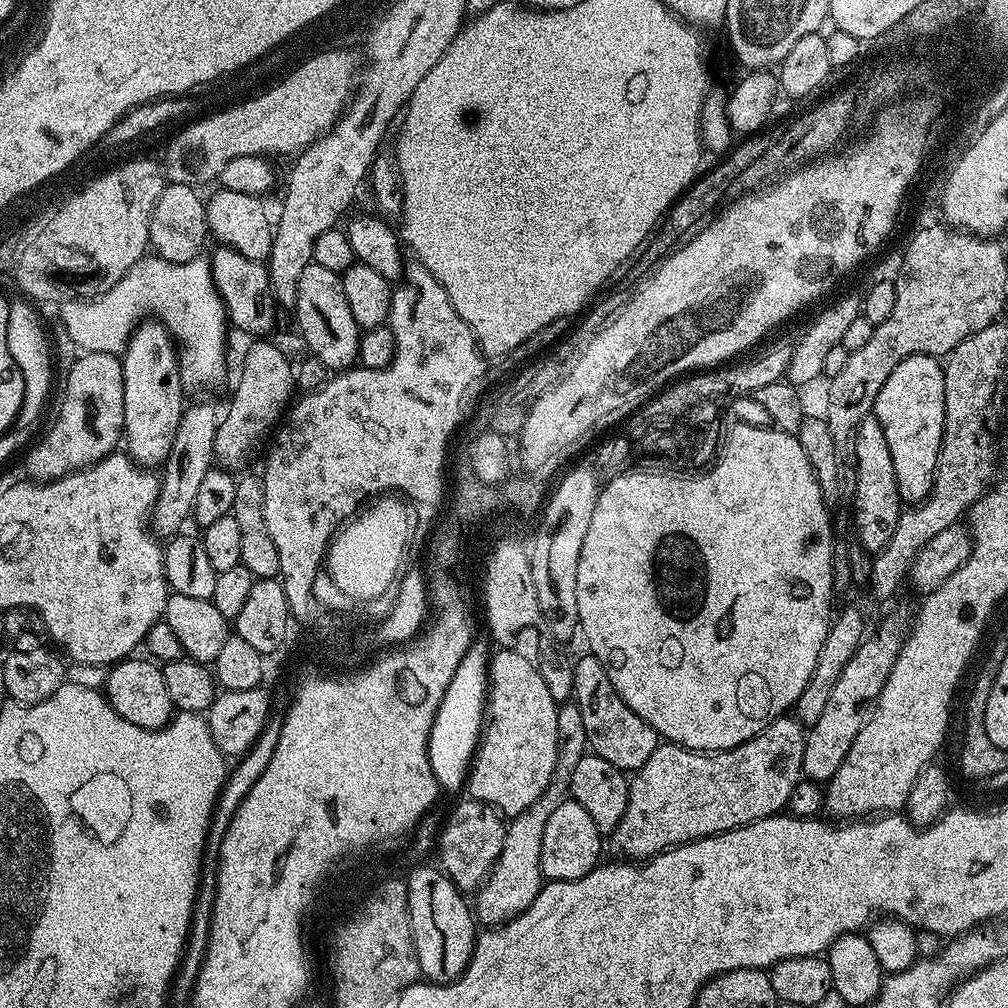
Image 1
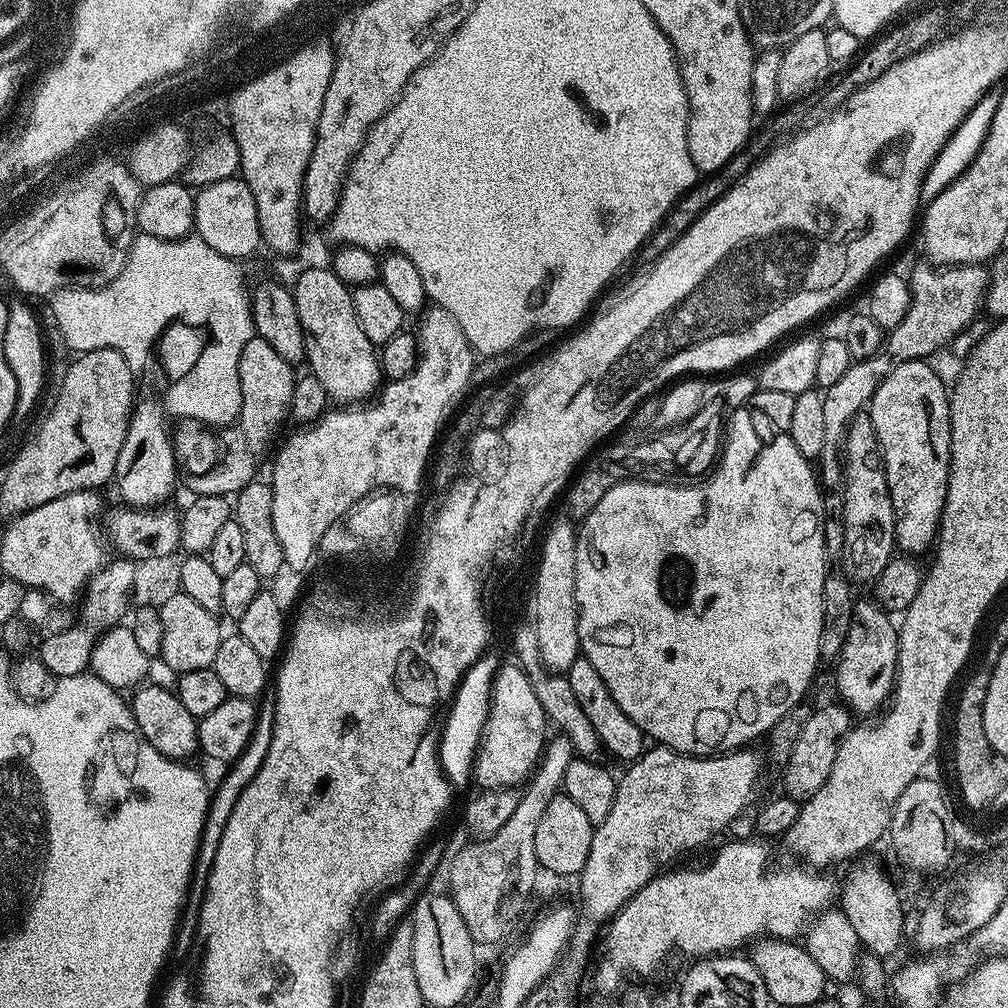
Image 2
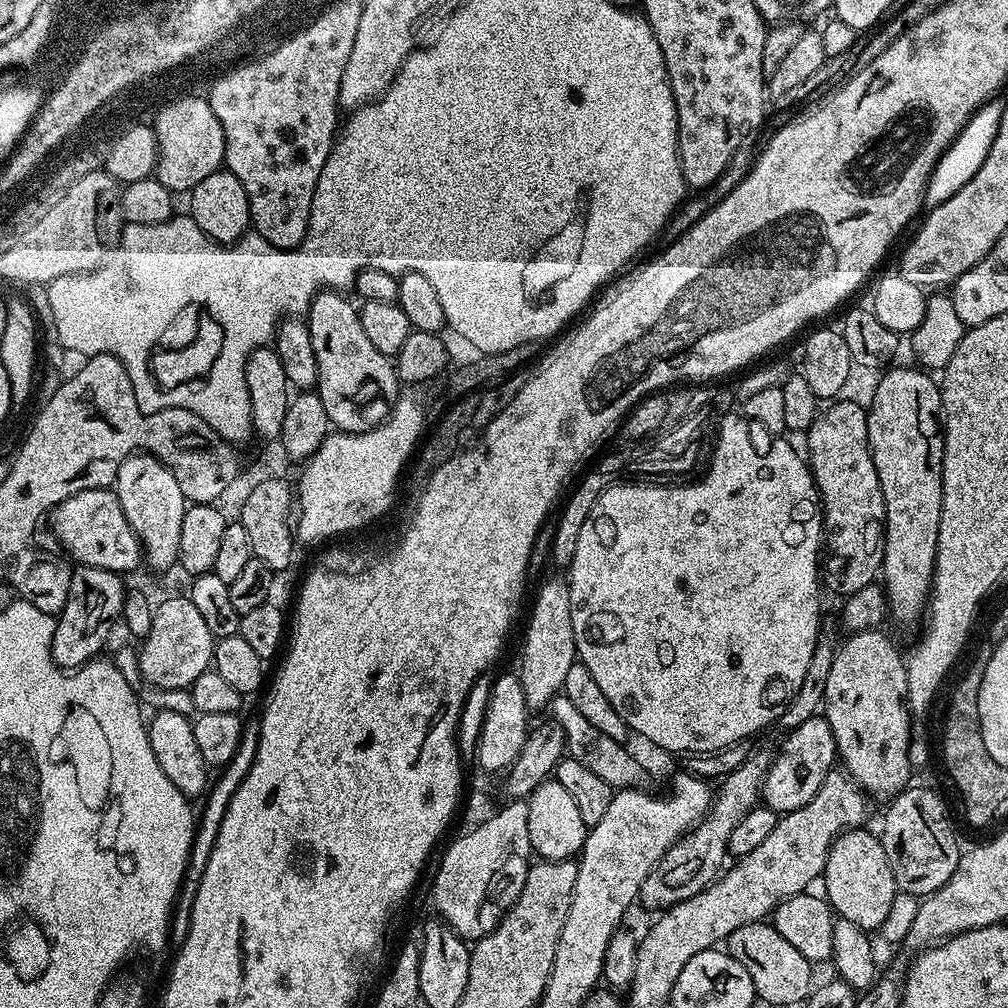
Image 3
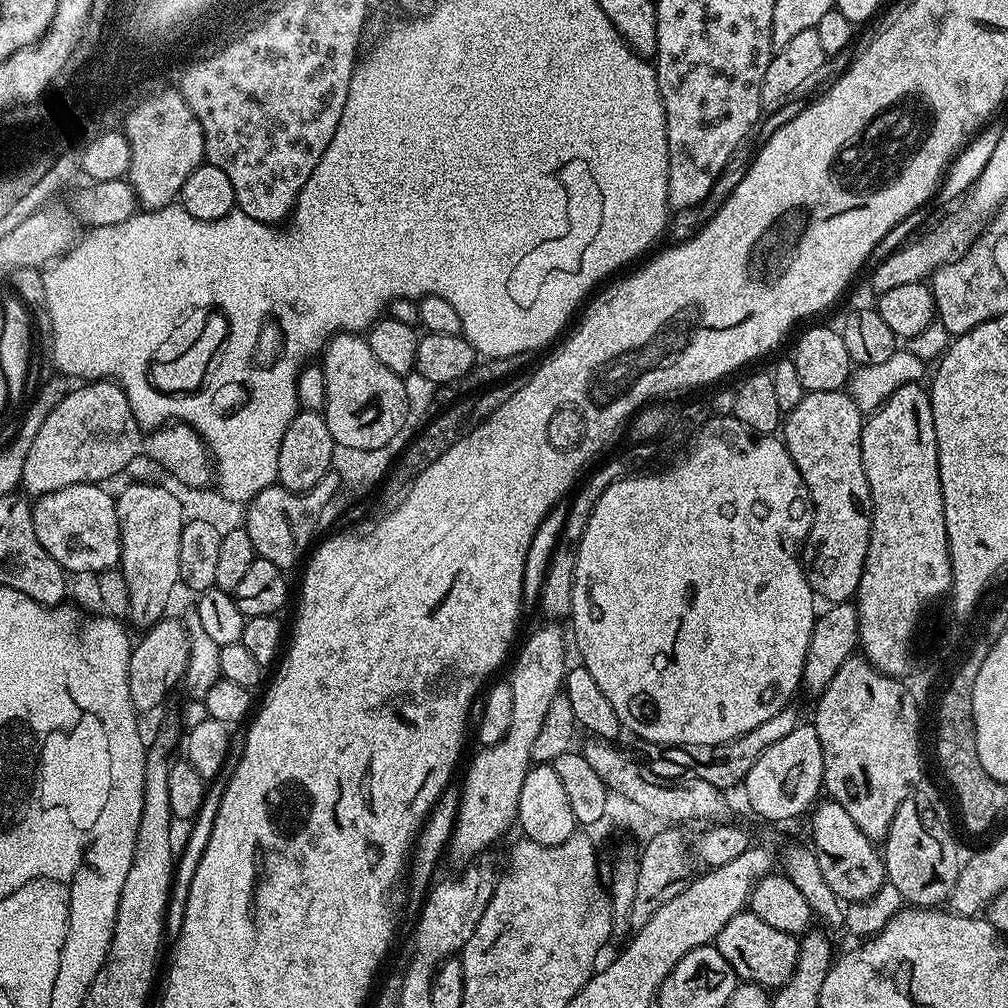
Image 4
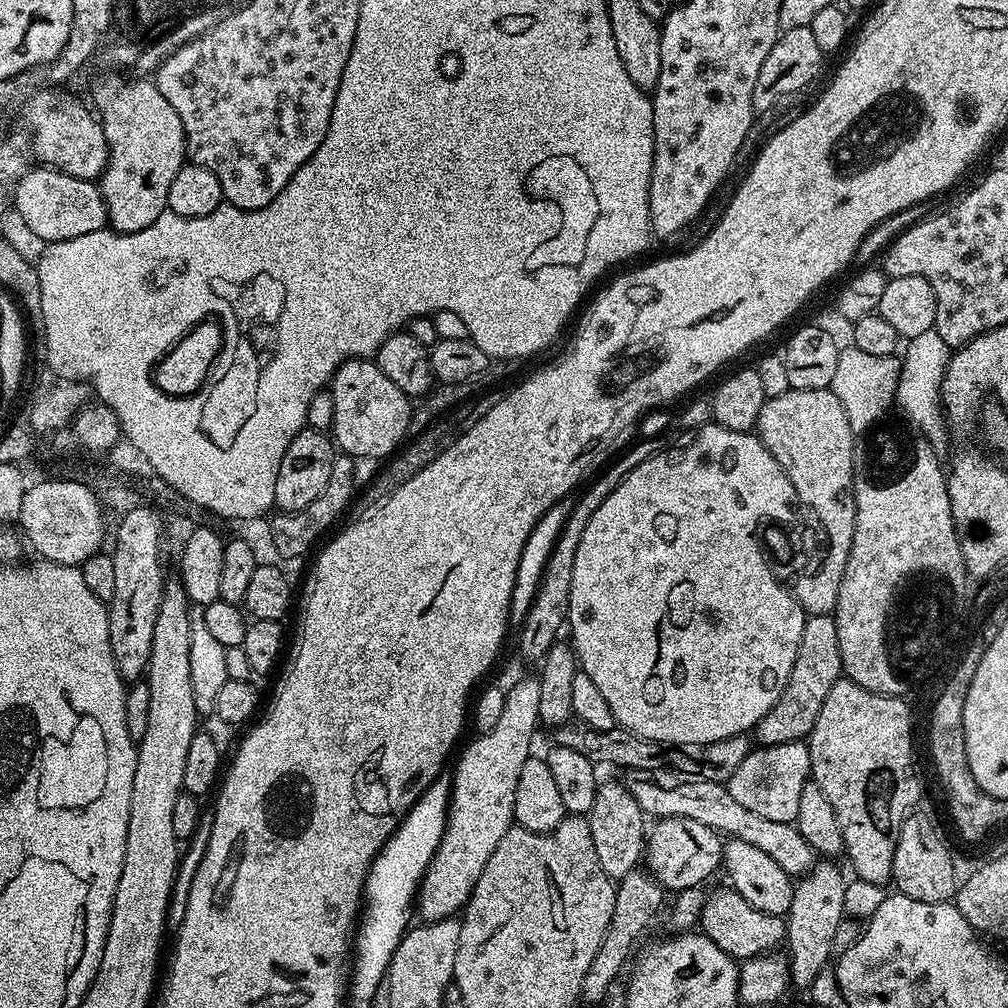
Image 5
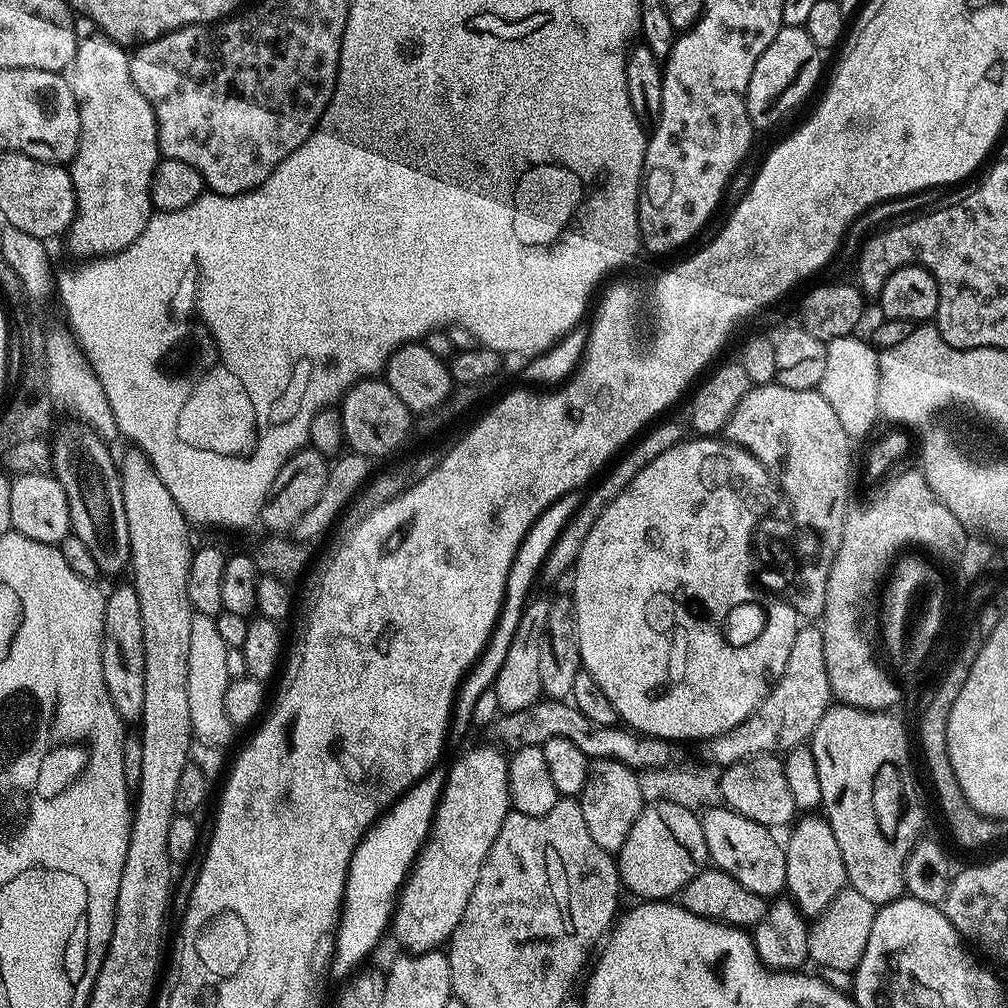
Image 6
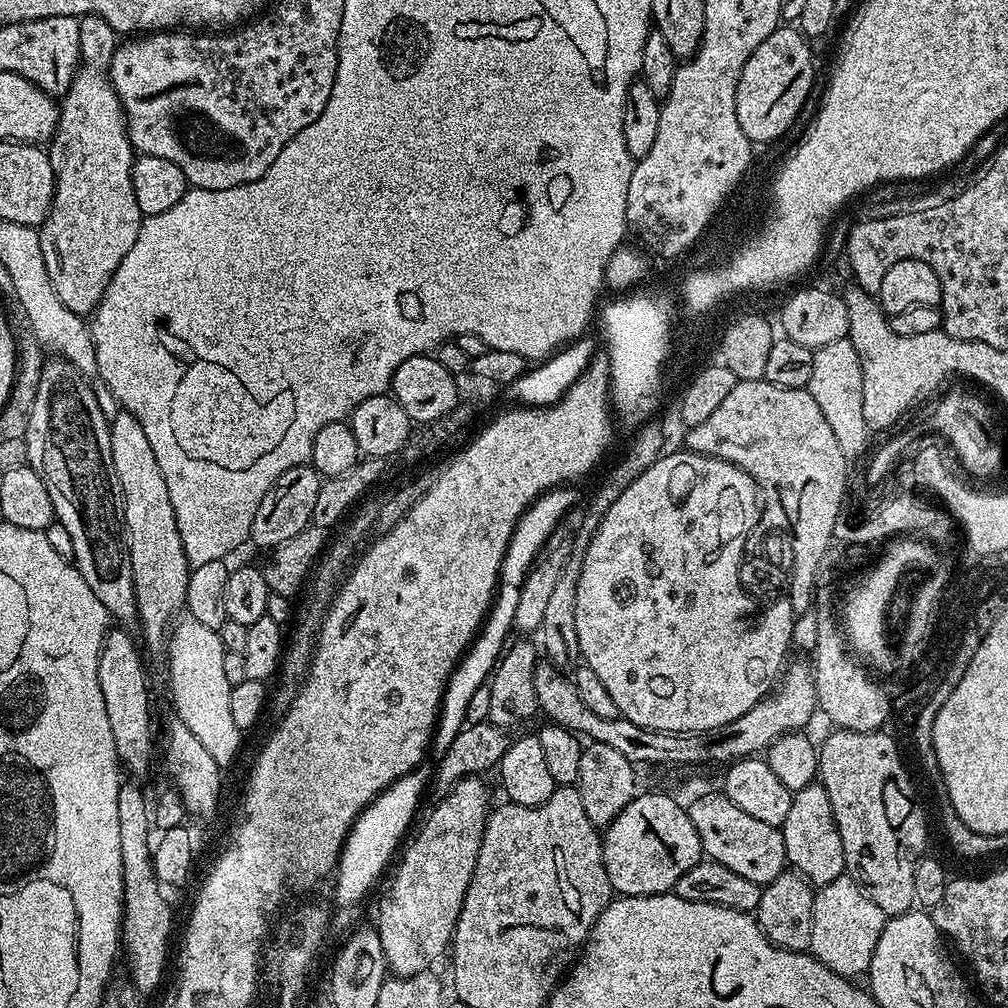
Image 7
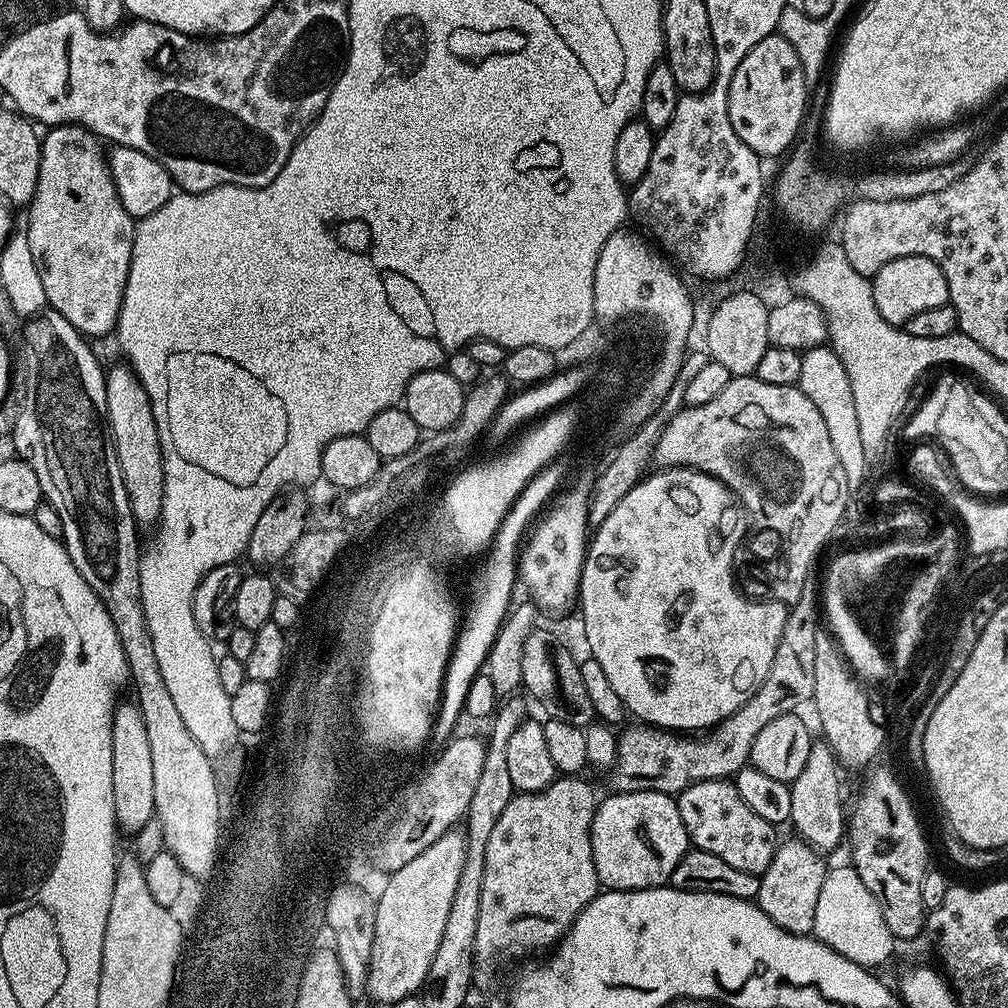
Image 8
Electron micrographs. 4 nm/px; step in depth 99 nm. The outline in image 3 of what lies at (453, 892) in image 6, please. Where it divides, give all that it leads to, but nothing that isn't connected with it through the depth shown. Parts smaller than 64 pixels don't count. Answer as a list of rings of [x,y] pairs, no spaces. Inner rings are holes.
[[[548,580],[540,588],[536,601],[532,604],[532,617],[528,620],[528,629],[524,632],[524,653],[520,656],[520,685],[524,691],[524,697],[528,700],[529,709],[547,709],[555,696],[561,695],[566,673],[570,666],[577,663],[576,643],[574,642],[574,622],[570,618],[570,594],[568,584],[560,580]]]

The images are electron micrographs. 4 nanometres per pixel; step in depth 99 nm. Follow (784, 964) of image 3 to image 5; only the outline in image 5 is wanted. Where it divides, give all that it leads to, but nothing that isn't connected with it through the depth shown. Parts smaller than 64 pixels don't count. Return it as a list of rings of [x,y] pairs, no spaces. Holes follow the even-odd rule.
[[[725,886],[717,890],[713,896],[707,897],[704,908],[698,917],[699,931],[710,938],[710,942],[714,942],[714,946],[718,946],[725,954],[731,956],[737,962],[752,960],[755,956],[765,955],[769,951],[771,944],[783,945],[786,940],[786,920],[784,916],[775,916],[774,914],[766,914],[762,910],[754,910],[754,906],[750,906],[750,902],[746,902],[746,898],[742,898],[742,894],[738,894],[736,889],[731,886]]]

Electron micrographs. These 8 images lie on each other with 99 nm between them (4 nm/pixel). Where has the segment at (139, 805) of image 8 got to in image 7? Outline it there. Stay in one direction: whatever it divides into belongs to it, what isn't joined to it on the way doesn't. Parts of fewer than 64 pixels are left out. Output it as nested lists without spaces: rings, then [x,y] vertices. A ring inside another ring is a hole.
[[[120,626],[113,627],[104,636],[104,645],[102,646],[102,650],[100,651],[100,657],[98,658],[98,686],[102,690],[102,702],[106,706],[106,719],[109,720],[109,722],[110,722],[110,734],[114,734],[114,750],[116,751],[116,759],[120,761],[120,763],[122,765],[122,768],[123,768],[123,771],[125,773],[127,773],[127,775],[128,775],[128,772],[129,772],[129,774],[132,775],[132,776],[144,776],[152,768],[152,708],[151,708],[150,705],[148,705],[148,676],[147,676],[146,673],[144,673],[144,660],[143,660],[142,657],[140,657],[141,649],[138,647],[138,644],[137,644],[138,649],[136,649],[136,644],[135,644],[134,641],[132,641],[131,634],[128,633],[128,632],[123,632],[123,630],[120,629],[120,628],[123,628],[123,627],[120,627]]]

